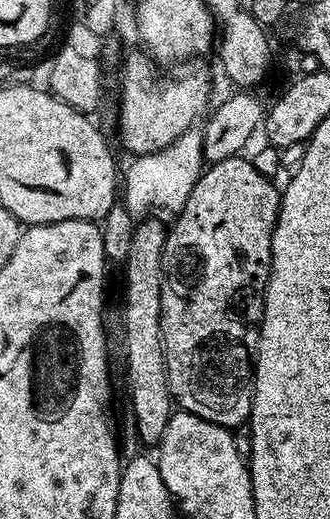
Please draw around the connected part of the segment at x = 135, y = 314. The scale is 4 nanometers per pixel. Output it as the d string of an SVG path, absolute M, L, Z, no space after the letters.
M148 217L134 224L135 232L125 264L127 280L123 283L123 355L127 358L127 391L131 394L135 431L141 442L151 445L159 444L173 413L169 357L163 351L161 337L163 246L168 232L163 221L159 217Z

